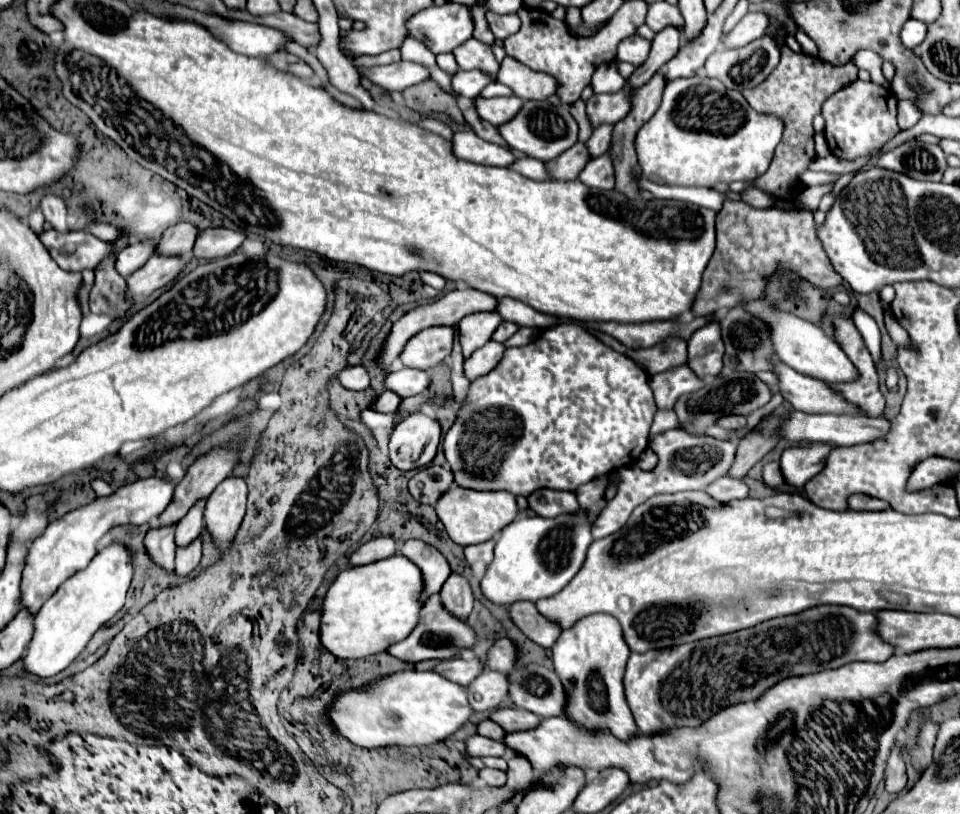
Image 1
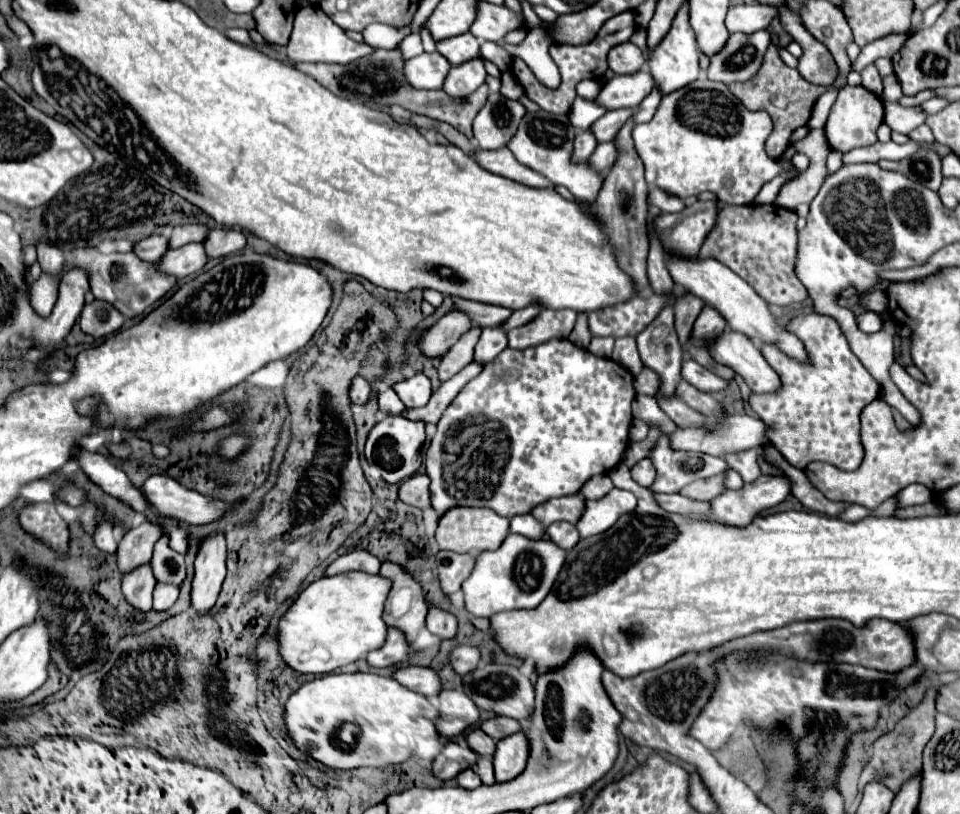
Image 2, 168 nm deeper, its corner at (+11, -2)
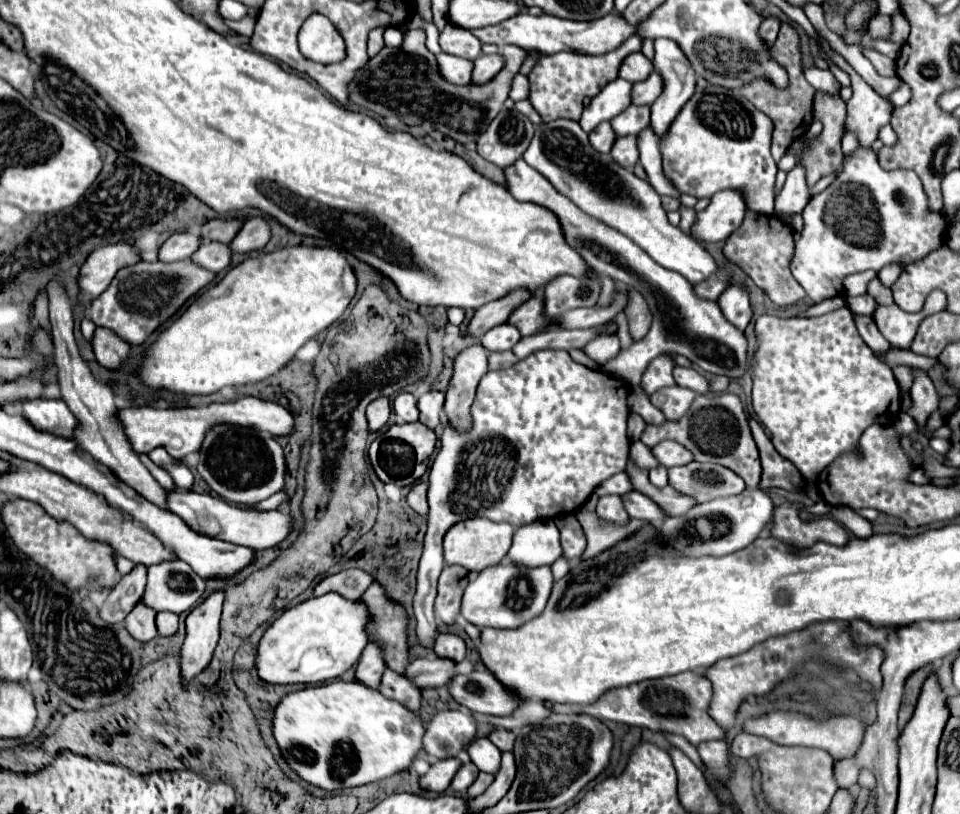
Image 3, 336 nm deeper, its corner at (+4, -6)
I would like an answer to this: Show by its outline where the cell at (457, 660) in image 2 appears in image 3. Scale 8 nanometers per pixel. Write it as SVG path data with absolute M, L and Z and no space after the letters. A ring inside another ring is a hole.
M422 657L422 659L410 661L402 675L408 677L420 691L438 689L450 683L454 675L454 663L450 659Z

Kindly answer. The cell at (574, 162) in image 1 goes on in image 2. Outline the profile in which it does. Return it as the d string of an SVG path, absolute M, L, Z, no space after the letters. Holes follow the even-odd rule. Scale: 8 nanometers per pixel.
M577 129L575 133L575 143L573 143L573 163L583 163L589 159L589 155L595 151L597 141L593 139L591 131Z

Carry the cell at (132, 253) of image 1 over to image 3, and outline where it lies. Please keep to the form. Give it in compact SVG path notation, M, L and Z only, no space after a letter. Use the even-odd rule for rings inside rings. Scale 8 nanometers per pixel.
M176 233L160 247L160 261L180 261L192 257L194 251L202 245L200 235L192 233Z

